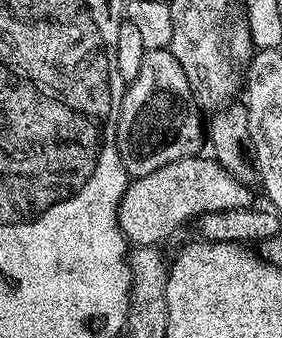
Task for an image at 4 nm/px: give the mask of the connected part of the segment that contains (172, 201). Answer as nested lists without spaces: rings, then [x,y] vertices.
[[[188,156],[169,162],[151,174],[132,179],[125,188],[117,208],[117,221],[126,241],[136,247],[157,246],[179,229],[185,221],[192,221],[203,213],[226,212],[250,205],[251,191],[212,157]]]

